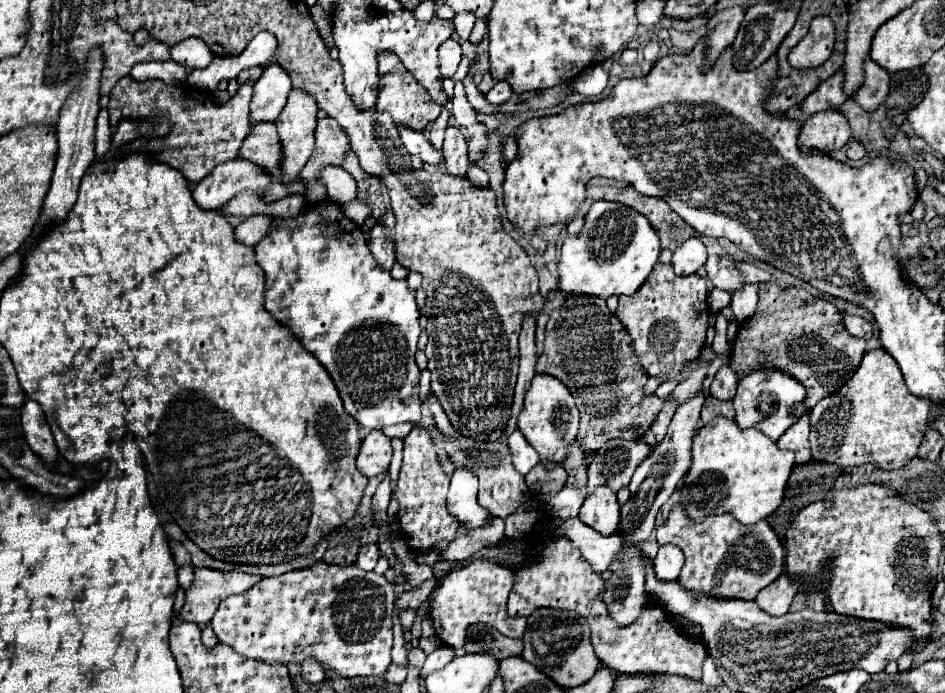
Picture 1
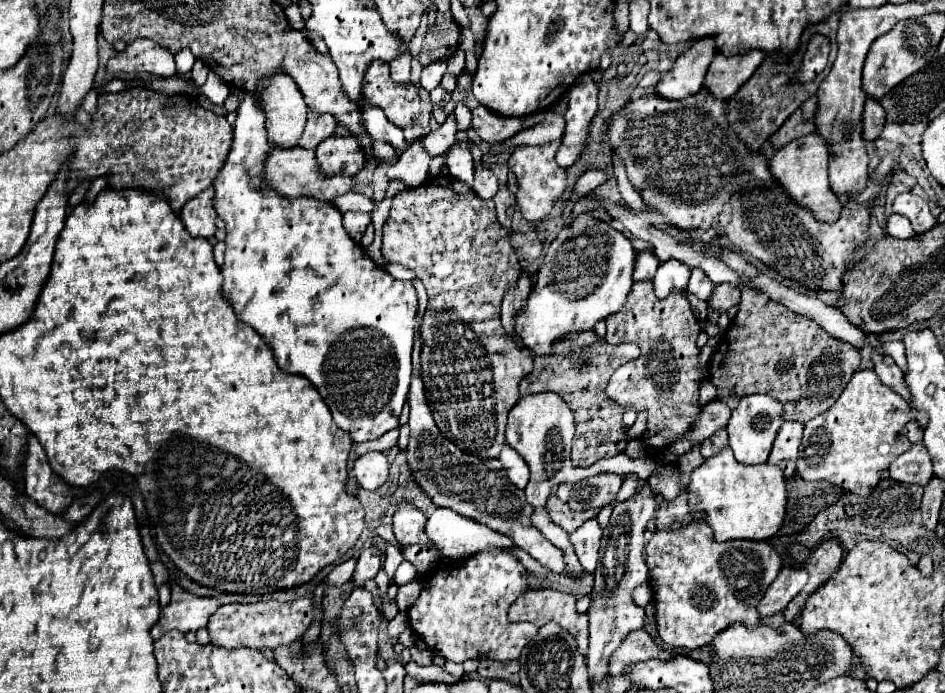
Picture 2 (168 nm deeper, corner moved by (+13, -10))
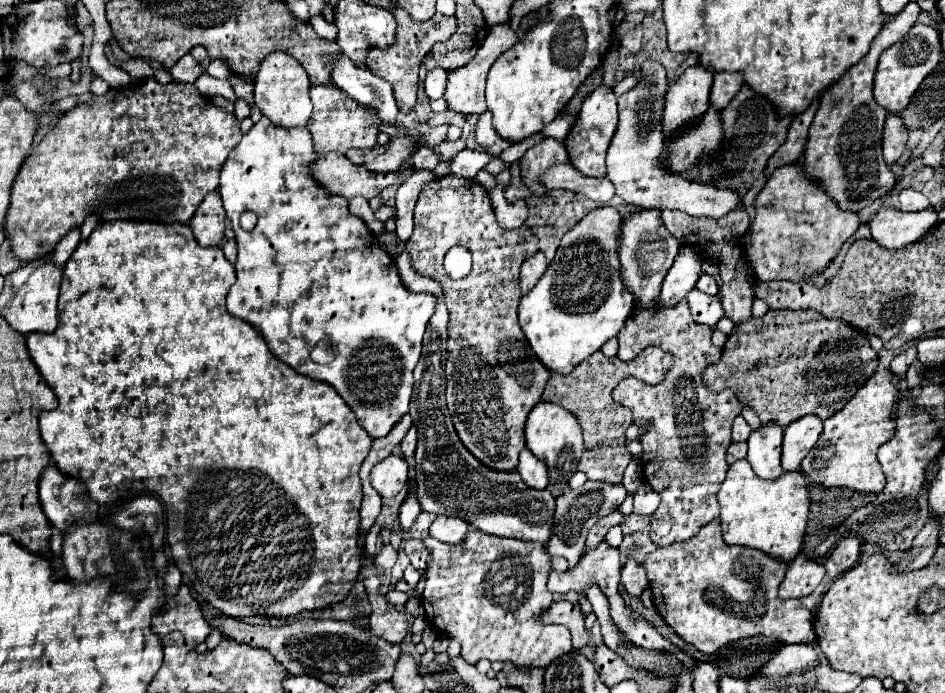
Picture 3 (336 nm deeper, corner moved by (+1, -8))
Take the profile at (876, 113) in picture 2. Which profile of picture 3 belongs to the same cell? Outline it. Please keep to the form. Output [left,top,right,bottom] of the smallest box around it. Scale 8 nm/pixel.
[883,114,907,164]

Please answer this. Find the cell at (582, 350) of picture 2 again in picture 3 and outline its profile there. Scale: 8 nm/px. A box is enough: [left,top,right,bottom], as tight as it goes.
[543,348,671,484]

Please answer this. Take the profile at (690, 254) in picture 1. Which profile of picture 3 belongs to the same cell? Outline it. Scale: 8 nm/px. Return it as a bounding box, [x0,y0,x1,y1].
[659,248,701,306]

